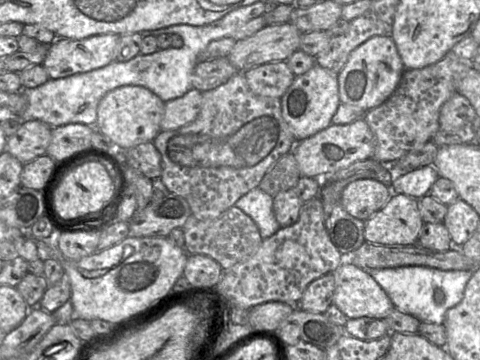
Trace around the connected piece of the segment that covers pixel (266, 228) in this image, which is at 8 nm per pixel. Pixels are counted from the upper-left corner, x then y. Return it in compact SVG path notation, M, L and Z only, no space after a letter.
M259 187L243 195L234 205L252 218L263 240L281 228L273 211L273 197Z

